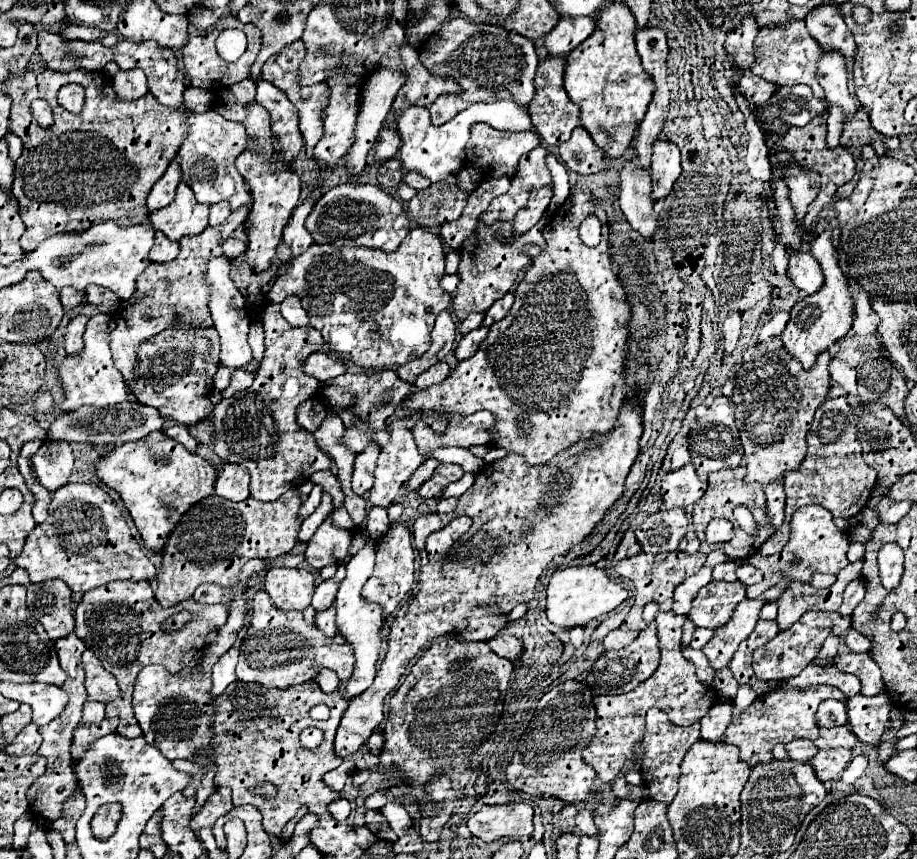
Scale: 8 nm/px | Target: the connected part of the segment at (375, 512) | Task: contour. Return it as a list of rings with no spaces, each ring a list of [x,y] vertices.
[[[371,504],[367,512],[367,532],[373,540],[379,540],[385,532],[389,530],[389,518],[387,518],[387,508],[375,508]]]

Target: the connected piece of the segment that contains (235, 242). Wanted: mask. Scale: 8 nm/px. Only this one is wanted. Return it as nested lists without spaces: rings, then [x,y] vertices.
[[[227,238],[227,240],[223,240],[221,248],[223,248],[223,254],[233,260],[233,258],[237,258],[245,250],[245,242],[239,240],[239,238]]]

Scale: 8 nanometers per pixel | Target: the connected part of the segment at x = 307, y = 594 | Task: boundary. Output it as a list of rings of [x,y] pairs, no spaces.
[[[271,568],[267,570],[263,584],[279,610],[303,612],[303,608],[311,604],[315,576],[303,568]]]

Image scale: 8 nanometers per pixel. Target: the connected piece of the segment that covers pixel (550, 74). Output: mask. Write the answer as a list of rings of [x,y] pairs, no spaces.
[[[545,58],[539,62],[535,74],[535,98],[529,104],[529,116],[533,120],[533,126],[549,146],[559,146],[561,142],[565,142],[571,136],[573,128],[579,126],[579,106],[569,100],[563,88],[563,66],[565,58]]]

